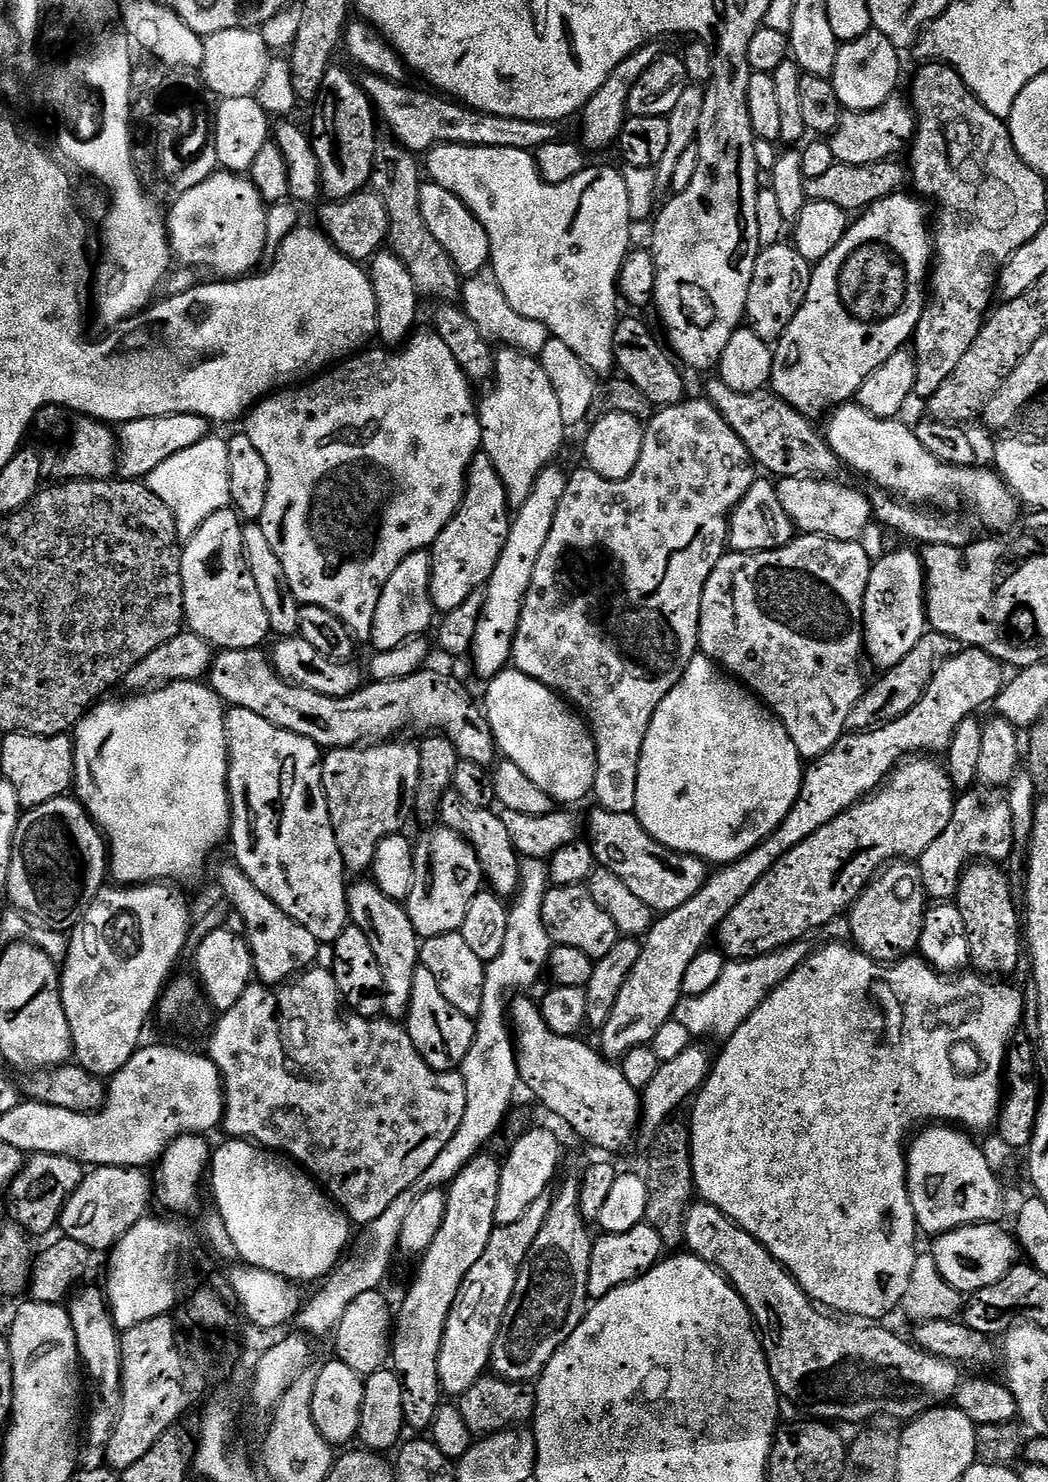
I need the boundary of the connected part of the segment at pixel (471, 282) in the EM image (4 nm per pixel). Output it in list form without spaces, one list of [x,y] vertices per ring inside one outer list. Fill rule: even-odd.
[[[485,266],[480,272],[467,277],[462,284],[462,307],[464,313],[478,326],[485,340],[497,345],[513,348],[528,356],[539,357],[541,350],[550,338],[549,330],[534,318],[522,318],[510,302],[506,302],[506,294],[502,294],[502,286],[498,286],[498,278],[490,266]]]

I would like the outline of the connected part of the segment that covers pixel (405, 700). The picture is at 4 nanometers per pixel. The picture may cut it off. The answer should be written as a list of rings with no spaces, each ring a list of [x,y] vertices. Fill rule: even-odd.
[[[243,648],[220,650],[213,655],[206,680],[225,705],[250,710],[282,730],[310,738],[310,742],[324,750],[351,748],[365,742],[388,742],[413,724],[420,734],[448,737],[461,760],[488,766],[497,759],[496,739],[477,701],[475,704],[466,693],[459,692],[440,672],[421,670],[401,680],[368,682],[354,694],[334,698],[289,684],[277,674],[271,659],[262,653],[254,648]]]

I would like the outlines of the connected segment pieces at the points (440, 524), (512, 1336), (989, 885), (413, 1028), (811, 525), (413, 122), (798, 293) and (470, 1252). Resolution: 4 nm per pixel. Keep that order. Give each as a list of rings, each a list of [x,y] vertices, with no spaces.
[[[435,330],[420,331],[413,331],[403,345],[395,350],[384,346],[369,347],[349,355],[343,362],[321,371],[315,378],[299,386],[277,390],[259,401],[246,416],[246,434],[258,454],[262,454],[268,471],[266,504],[262,506],[258,523],[262,534],[266,534],[266,542],[270,542],[270,550],[274,550],[274,554],[278,554],[278,562],[282,562],[283,583],[301,605],[316,606],[337,616],[357,641],[368,642],[372,639],[374,610],[378,610],[378,598],[382,598],[382,590],[390,574],[394,574],[394,570],[398,570],[400,563],[410,554],[431,549],[438,534],[442,534],[442,530],[451,522],[452,515],[459,510],[468,467],[482,448],[478,404],[475,399],[472,401],[468,377]]]
[[[573,1178],[554,1192],[550,1212],[546,1214],[546,1220],[538,1230],[538,1238],[534,1238],[534,1246],[530,1246],[518,1270],[518,1282],[514,1282],[514,1294],[510,1298],[510,1306],[506,1306],[506,1314],[498,1330],[498,1338],[494,1338],[490,1368],[501,1380],[535,1381],[543,1374],[544,1367],[550,1362],[552,1355],[584,1321],[584,1314],[590,1307],[588,1270],[593,1242],[593,1237],[588,1236],[587,1227],[589,1228],[589,1225],[580,1213],[580,1181]]]
[[[973,862],[965,868],[960,876],[960,885],[956,891],[954,902],[962,912],[962,922],[966,927],[966,938],[970,947],[969,965],[981,975],[999,976],[1010,974],[1022,960],[1022,920],[1018,904],[1012,901],[1012,888],[1008,880],[999,872],[997,865],[992,862]]]
[[[417,967],[414,974],[406,1027],[418,1054],[422,1054],[425,1062],[439,1072],[455,1072],[463,1065],[466,1054],[470,1054],[470,1046],[476,1033],[473,1017],[454,1010],[454,1006],[450,1006],[450,1002],[442,998],[442,990],[438,990],[434,974],[421,967]]]
[[[783,477],[776,484],[778,502],[801,533],[829,536],[832,540],[859,541],[860,535],[873,519],[871,501],[858,489],[847,488],[844,484],[835,484],[836,482],[832,478]]]
[[[364,72],[359,77],[362,90],[372,100],[373,109],[384,124],[393,132],[395,143],[401,144],[413,154],[427,153],[429,148],[437,144],[464,144],[468,148],[509,148],[510,150],[522,150],[523,152],[535,153],[537,148],[549,144],[557,139],[557,125],[552,122],[534,122],[522,118],[502,118],[494,114],[477,112],[475,108],[469,108],[451,98],[445,98],[440,94],[428,92],[415,92],[412,88],[403,88],[403,83],[387,80],[381,76],[375,76],[372,72]]]
[[[781,242],[769,248],[760,248],[756,254],[754,270],[750,278],[750,290],[746,298],[747,327],[752,329],[758,338],[769,342],[780,339],[780,335],[794,322],[794,314],[806,298],[808,283],[812,277],[813,265],[791,243]]]
[[[489,1154],[475,1156],[454,1178],[446,1189],[446,1218],[434,1242],[424,1251],[419,1261],[420,1269],[394,1316],[391,1336],[390,1364],[400,1377],[404,1391],[404,1422],[409,1429],[431,1429],[432,1419],[442,1403],[440,1379],[438,1378],[438,1354],[442,1350],[442,1334],[446,1330],[446,1318],[452,1309],[454,1298],[474,1262],[482,1258],[486,1242],[498,1226],[498,1182],[501,1161]]]

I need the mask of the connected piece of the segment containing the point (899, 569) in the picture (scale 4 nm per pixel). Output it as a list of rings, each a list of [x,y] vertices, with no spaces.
[[[908,548],[897,552],[885,551],[884,555],[872,565],[870,582],[866,586],[862,606],[863,651],[866,660],[876,670],[887,670],[898,666],[914,646],[925,639],[928,628],[928,614],[924,606],[924,564],[919,555]]]

